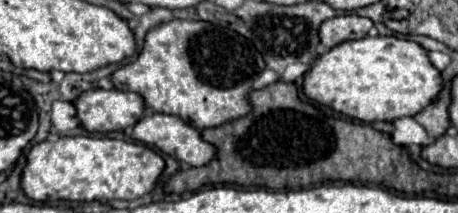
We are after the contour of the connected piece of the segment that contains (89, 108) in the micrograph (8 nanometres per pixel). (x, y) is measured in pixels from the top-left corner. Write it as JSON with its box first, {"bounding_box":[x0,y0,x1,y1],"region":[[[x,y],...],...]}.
{"bounding_box":[74,90,146,132],"region":[[[88,90],[74,100],[82,126],[90,132],[116,132],[138,124],[146,102],[136,92]]]}

